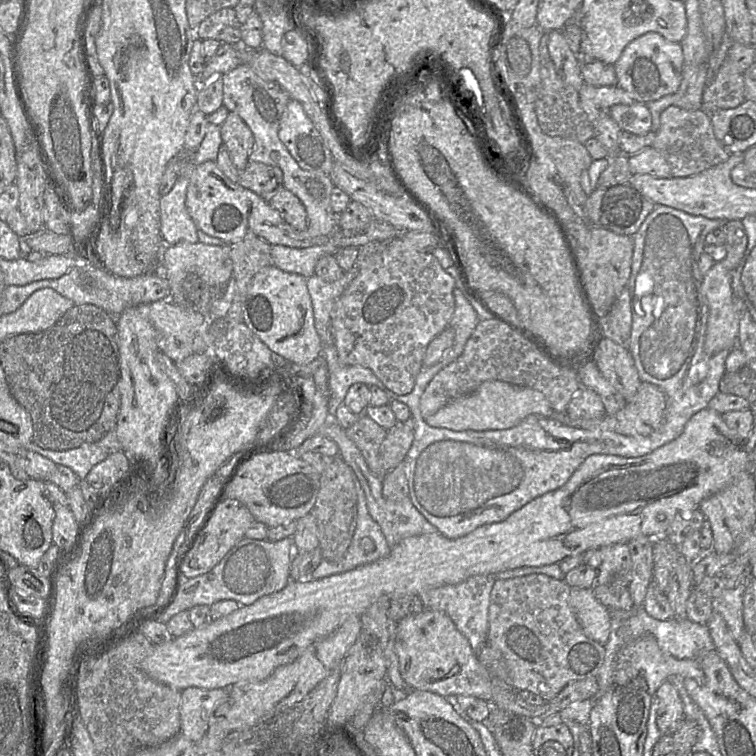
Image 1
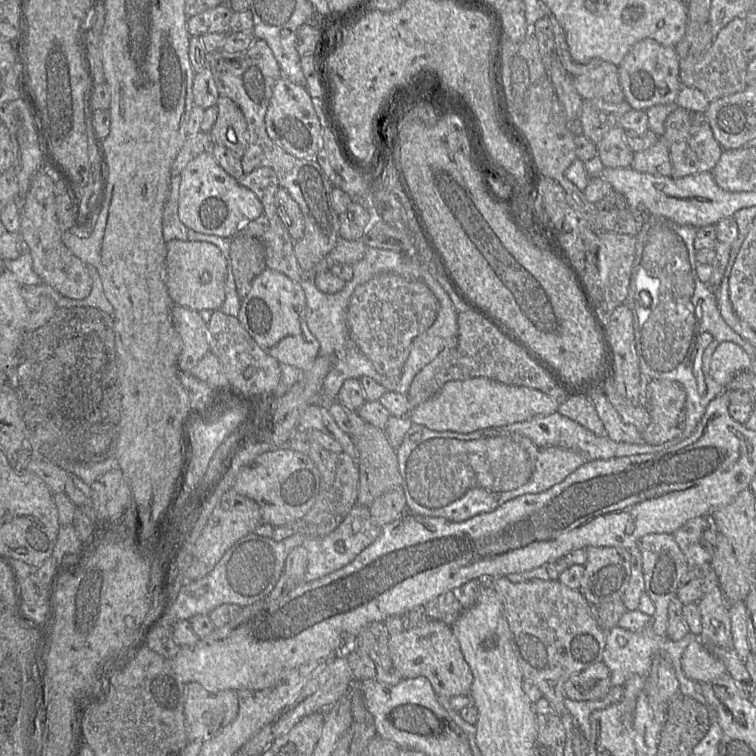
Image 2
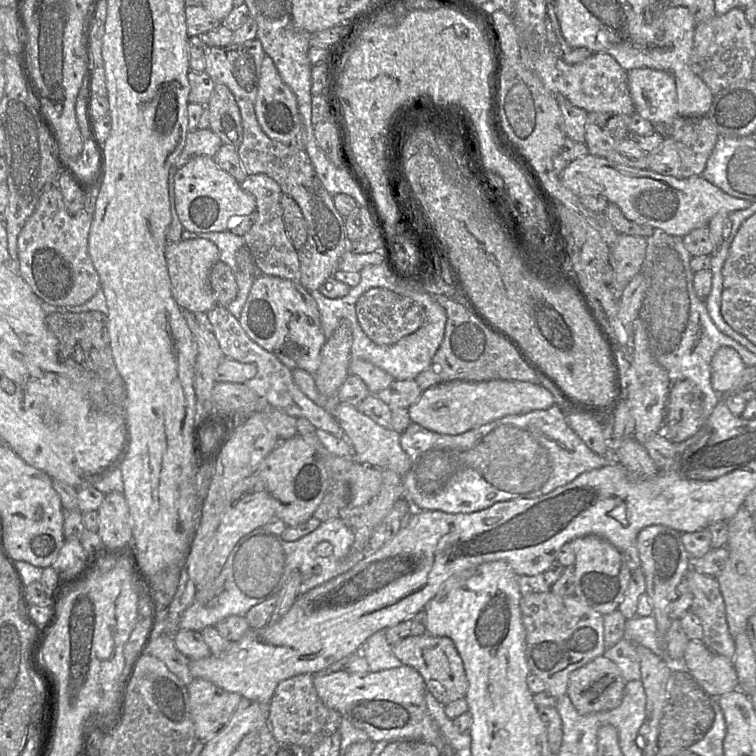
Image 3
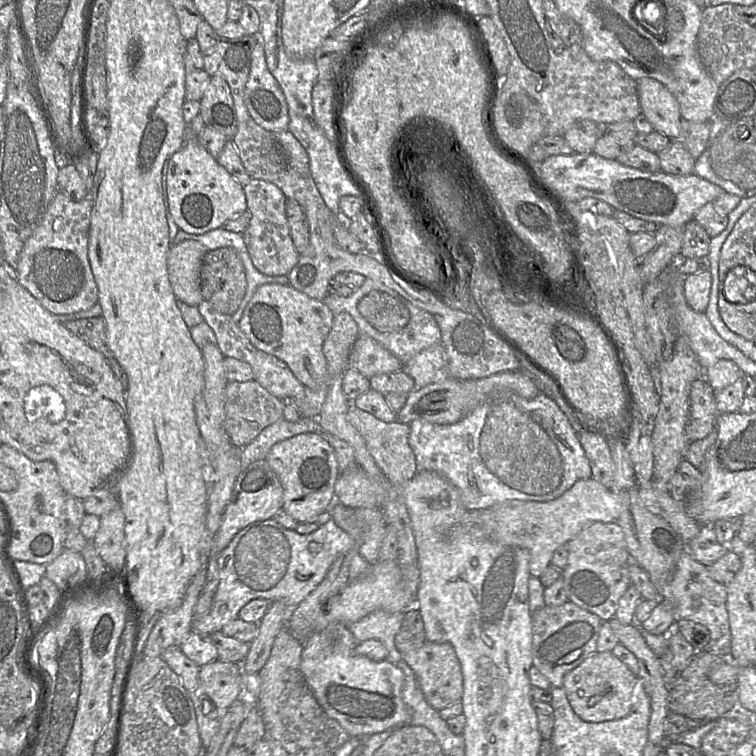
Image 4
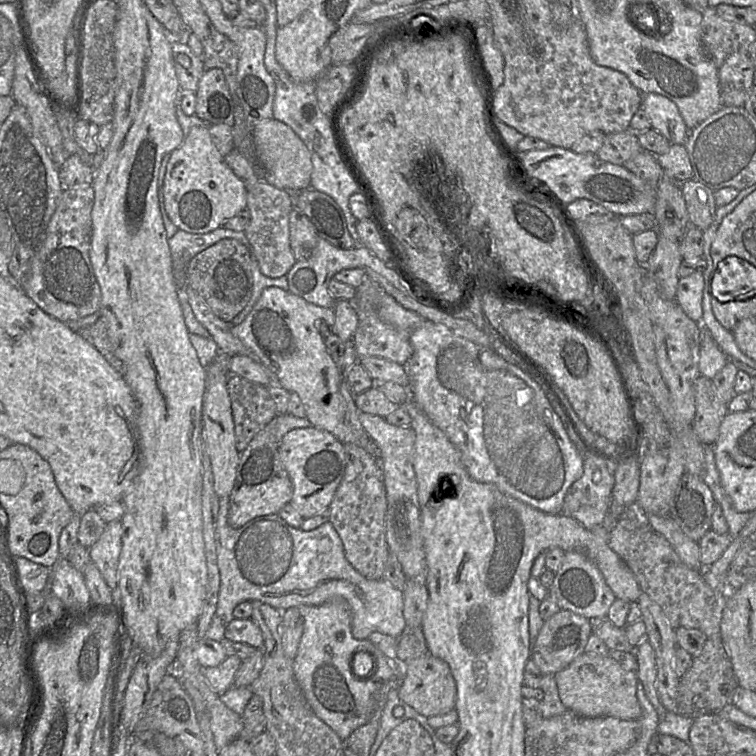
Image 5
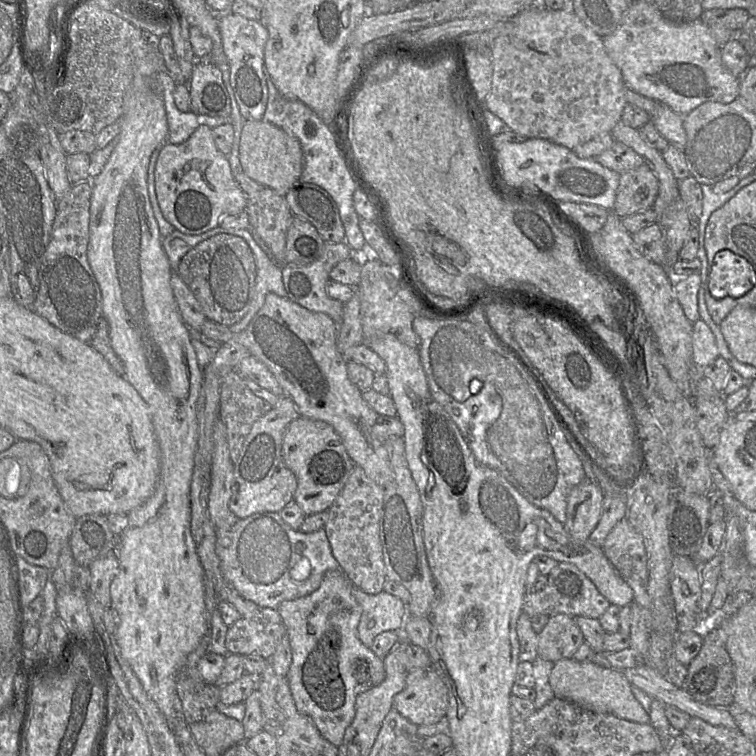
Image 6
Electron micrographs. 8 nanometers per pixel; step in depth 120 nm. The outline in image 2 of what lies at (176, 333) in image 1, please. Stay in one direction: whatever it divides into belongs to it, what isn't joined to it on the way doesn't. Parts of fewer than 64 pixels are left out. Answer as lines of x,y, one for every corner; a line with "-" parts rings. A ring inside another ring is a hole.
173,305
171,313
173,325
182,341
177,367
189,373
210,351
210,332
198,311

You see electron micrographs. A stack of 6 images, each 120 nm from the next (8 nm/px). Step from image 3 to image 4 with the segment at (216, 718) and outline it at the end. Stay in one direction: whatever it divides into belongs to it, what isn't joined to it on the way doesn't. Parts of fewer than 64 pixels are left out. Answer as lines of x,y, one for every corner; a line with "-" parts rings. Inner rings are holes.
219,659
200,667
200,691
212,701
219,712
226,711
236,700
242,698
241,671
241,663
224,662

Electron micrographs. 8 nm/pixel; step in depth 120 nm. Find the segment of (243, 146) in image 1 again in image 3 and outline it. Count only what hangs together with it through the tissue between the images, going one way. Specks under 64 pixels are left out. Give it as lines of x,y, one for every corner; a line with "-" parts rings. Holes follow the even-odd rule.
215,84
207,104
210,129
223,144
238,148
243,138
241,114
234,95
223,84

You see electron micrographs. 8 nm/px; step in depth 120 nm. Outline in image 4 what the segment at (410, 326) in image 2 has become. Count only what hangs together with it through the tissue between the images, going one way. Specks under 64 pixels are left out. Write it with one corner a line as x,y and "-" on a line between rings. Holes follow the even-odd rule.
371,291
358,302
361,316
380,332
395,332
409,322
409,311
400,299
387,293

